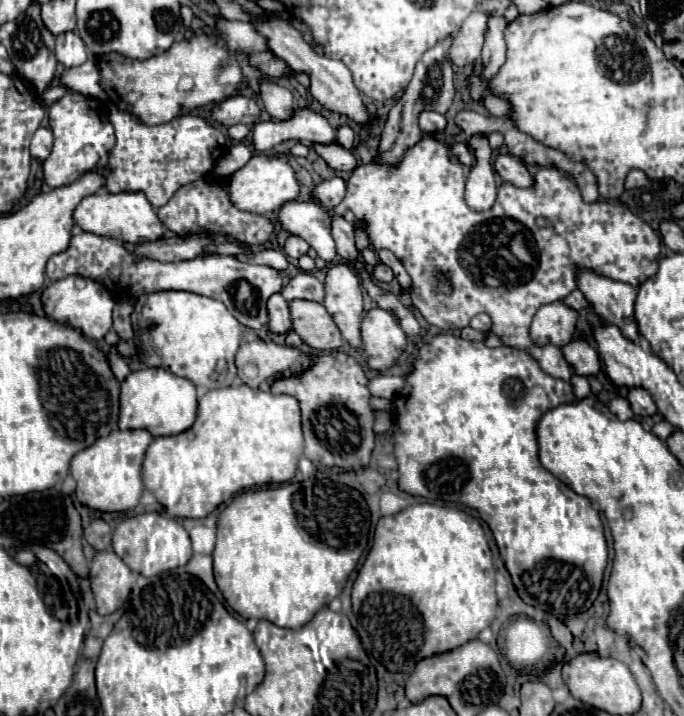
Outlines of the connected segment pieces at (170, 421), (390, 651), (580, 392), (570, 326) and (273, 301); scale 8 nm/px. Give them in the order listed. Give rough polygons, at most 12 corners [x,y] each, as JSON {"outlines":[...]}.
{"outlines":[[[164,368],[122,382],[120,430],[174,436],[196,420],[196,388]],[[380,518],[352,590],[368,652],[412,674],[496,614],[480,522]],[[572,374],[570,386],[576,398],[590,394],[590,384],[586,376]],[[564,302],[538,308],[530,336],[536,344],[564,346],[578,312]],[[282,294],[268,298],[268,330],[286,334],[292,328]]]}

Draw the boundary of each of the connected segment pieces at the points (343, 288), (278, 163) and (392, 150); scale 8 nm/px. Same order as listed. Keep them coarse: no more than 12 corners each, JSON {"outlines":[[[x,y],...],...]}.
{"outlines":[[[352,264],[326,272],[322,306],[360,348],[362,284]],[[252,156],[228,178],[230,202],[252,214],[298,198],[282,158]],[[450,40],[418,60],[388,114],[380,158],[396,162],[420,140],[420,110],[446,112],[454,98]]]}

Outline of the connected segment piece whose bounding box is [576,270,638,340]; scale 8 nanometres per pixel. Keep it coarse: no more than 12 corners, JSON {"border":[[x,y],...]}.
{"border":[[592,270],[576,286],[594,314],[638,338],[636,290]]}

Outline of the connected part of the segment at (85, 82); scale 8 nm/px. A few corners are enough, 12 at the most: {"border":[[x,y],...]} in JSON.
{"border":[[94,58],[66,70],[62,84],[80,94],[108,100]]}

